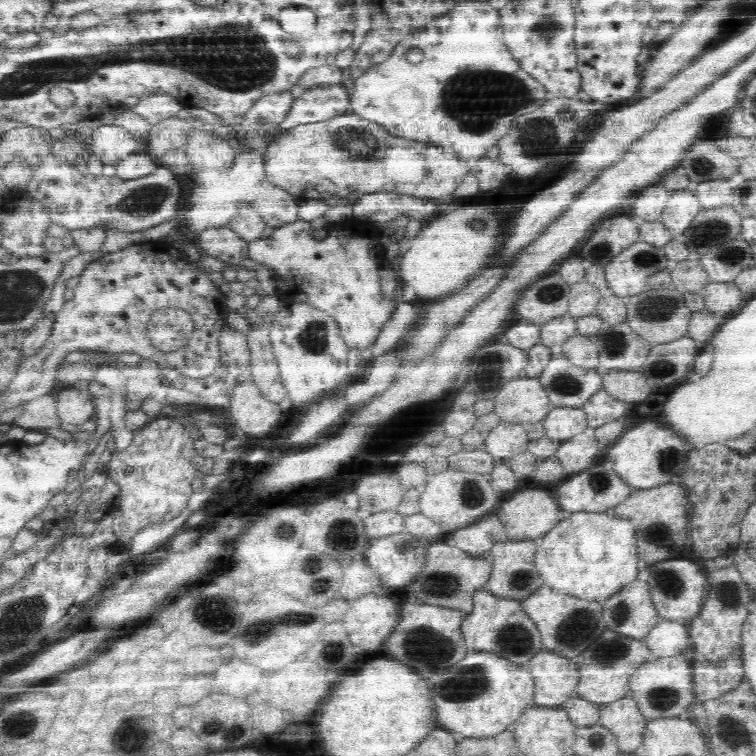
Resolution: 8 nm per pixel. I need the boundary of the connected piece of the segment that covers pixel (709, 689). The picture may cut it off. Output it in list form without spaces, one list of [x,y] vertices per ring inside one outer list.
[[[742,645],[730,658],[725,658],[719,667],[712,667],[710,661],[701,663],[692,662],[693,665],[693,691],[695,692],[697,706],[706,699],[715,699],[728,690],[736,688],[745,678],[743,661],[741,660]]]

